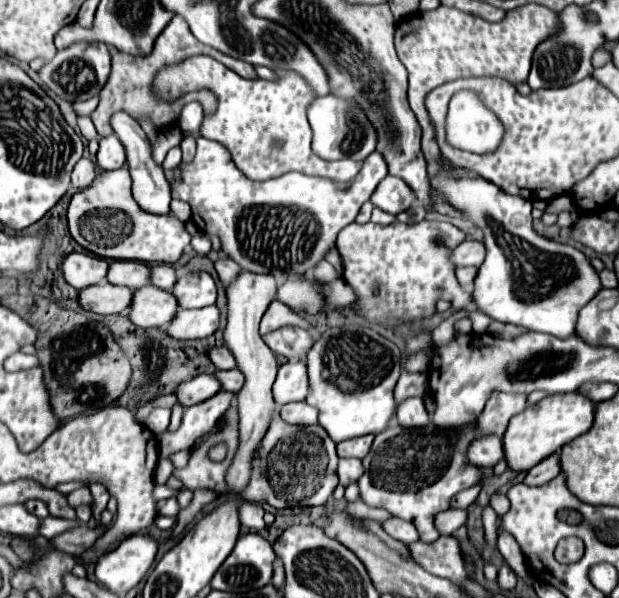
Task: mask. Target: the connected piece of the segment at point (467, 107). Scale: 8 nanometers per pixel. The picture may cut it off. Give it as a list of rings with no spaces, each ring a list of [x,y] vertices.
[[[459,91],[451,99],[447,115],[449,145],[473,153],[489,153],[497,149],[501,135],[501,121],[479,101],[473,91]]]

